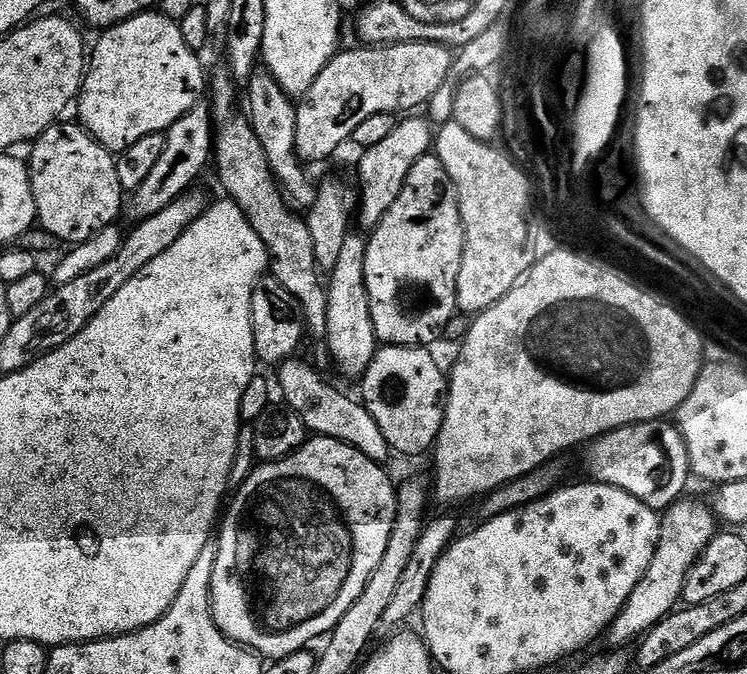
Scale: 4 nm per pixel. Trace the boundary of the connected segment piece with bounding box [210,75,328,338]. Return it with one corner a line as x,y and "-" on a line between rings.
227,75
220,76
216,81
211,81
212,100
210,99
210,111
214,117
214,166
220,171
220,184
225,188
227,199
232,200
244,211
244,216
254,226
258,238
268,251
268,262
271,276
295,298
296,304
300,307
300,315
307,331
312,332
320,338
328,335
328,290
325,281
320,280
320,272
316,269
316,252
312,249
312,232
299,220
297,213
289,208
284,202
280,189
272,175
270,166
266,162
266,156
258,138
254,134
251,123
236,109
236,88

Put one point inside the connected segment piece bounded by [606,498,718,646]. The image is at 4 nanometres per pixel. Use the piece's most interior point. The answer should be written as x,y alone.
687,527

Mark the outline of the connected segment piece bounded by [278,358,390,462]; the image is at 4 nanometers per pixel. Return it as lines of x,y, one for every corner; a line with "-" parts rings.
300,358
285,360
283,364
279,365
278,372
280,372
280,392
284,395
281,396
283,403
291,406
300,415
309,433
329,436
335,440
340,440
343,444
351,444
362,454
366,454
366,458
377,462
384,462
384,459
390,456
386,438
382,434
382,430
378,430
378,422
374,422
374,418
359,399
351,400
346,393
339,392
332,384
327,384
310,365
303,364

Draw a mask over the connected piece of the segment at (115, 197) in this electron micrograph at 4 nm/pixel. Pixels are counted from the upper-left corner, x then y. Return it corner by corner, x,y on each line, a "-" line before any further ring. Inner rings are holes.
64,123
53,124
35,140
31,145
32,157
27,157
26,163
32,178
32,204
36,207
39,227
54,234
57,241
69,240
68,244
73,246
88,240
100,228
111,225
119,212
121,215
126,193
118,182
113,153
89,136
79,123

